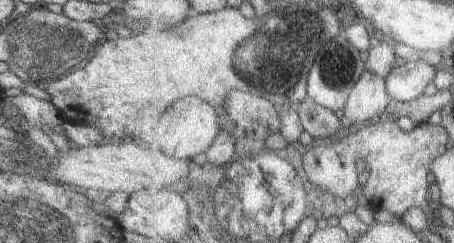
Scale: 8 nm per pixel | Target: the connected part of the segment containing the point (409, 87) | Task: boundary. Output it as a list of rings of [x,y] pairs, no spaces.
[[[418,59],[401,62],[388,76],[388,88],[392,98],[411,101],[432,91],[432,82],[438,74],[437,66]]]

